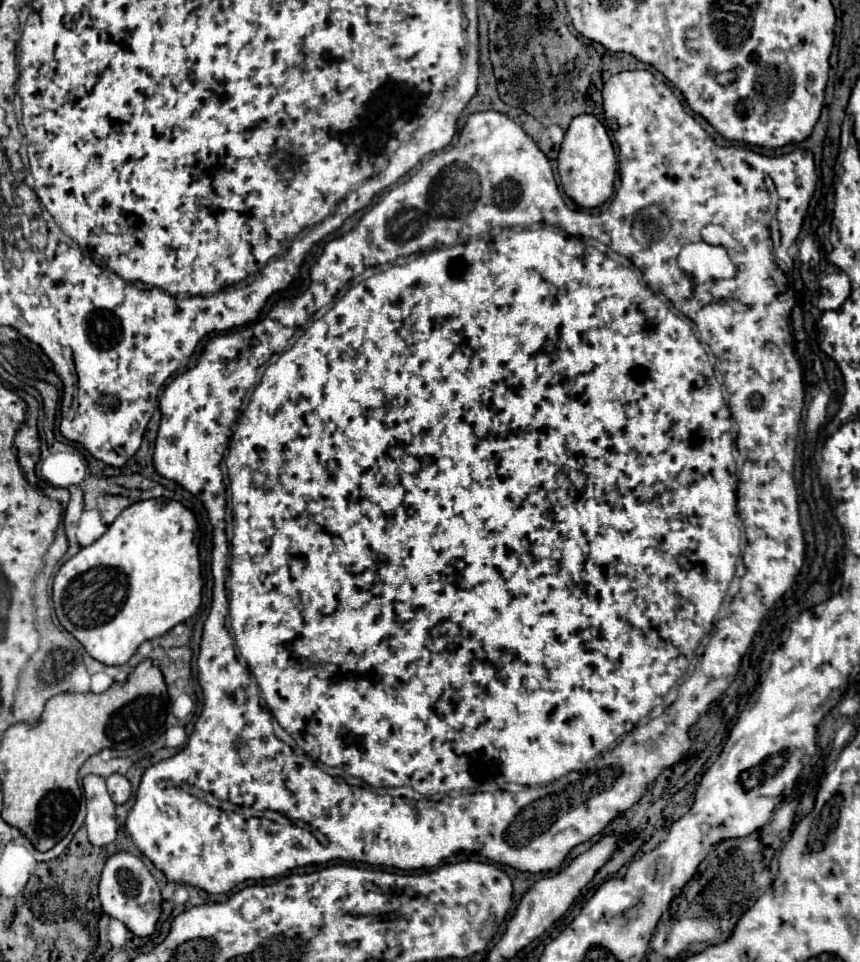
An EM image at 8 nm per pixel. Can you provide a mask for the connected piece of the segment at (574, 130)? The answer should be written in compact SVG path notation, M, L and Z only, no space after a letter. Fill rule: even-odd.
M580 114L570 122L558 154L558 176L566 196L582 208L596 208L612 196L616 180L616 154L606 128L596 116Z

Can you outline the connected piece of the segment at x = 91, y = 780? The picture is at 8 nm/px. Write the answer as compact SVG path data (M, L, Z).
M86 776L82 780L84 798L86 798L86 828L88 828L88 840L94 846L106 846L116 840L116 804L112 802L106 782L100 776Z

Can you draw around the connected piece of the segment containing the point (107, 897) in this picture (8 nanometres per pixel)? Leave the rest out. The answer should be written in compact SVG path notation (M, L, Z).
M116 852L106 860L100 876L100 904L106 914L124 922L126 928L136 936L150 936L160 918L160 902L160 888L138 856L130 852Z

